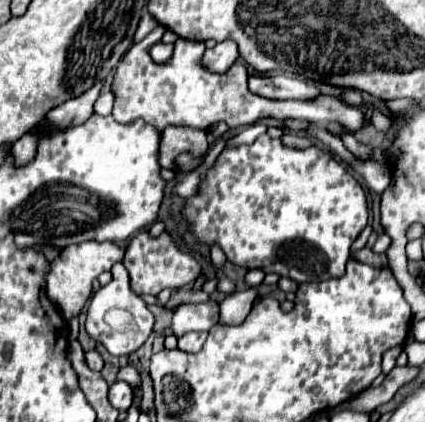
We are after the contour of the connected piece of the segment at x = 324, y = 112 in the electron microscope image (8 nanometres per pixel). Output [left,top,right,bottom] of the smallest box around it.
[112,24,366,130]

